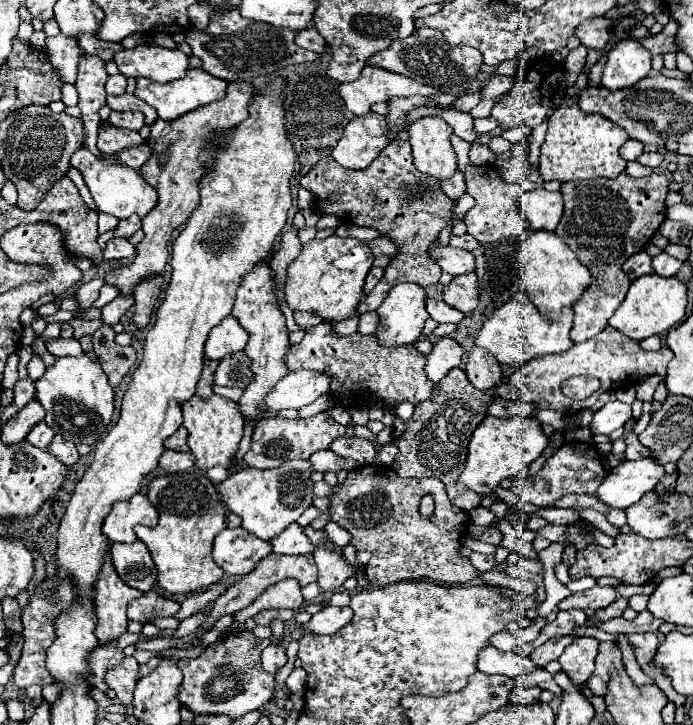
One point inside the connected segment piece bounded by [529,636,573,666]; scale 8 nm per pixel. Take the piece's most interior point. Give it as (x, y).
(551, 650)

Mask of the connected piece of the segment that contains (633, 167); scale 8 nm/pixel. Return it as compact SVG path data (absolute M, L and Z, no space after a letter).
M627 162L627 170L625 170L629 176L635 176L635 178L641 178L641 176L649 176L653 172L653 168L649 166L643 166L639 162Z

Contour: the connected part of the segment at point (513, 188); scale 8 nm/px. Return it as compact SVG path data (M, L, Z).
M451 136L451 144L455 148L457 154L457 162L459 162L459 170L465 174L465 184L467 184L467 192L475 198L475 206L467 212L465 216L465 224L467 224L467 232L479 242L479 244L493 244L493 242L501 242L513 236L523 236L531 226L527 216L521 212L521 206L517 204L519 196L527 190L535 190L539 186L543 186L541 174L537 168L531 168L531 174L521 182L521 184L507 184L505 180L501 180L499 172L495 170L495 166L475 166L469 162L469 152L471 144L461 140L459 136Z

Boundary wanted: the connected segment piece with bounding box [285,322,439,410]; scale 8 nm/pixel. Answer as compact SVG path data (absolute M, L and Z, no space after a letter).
M321 322L317 326L311 326L305 330L305 338L299 344L291 344L289 352L285 356L287 368L289 372L293 370L319 370L319 372L329 372L331 378L331 386L329 386L329 396L337 398L341 402L341 406L345 408L369 408L371 404L379 404L383 408L397 408L401 402L411 402L411 404L419 404L425 402L429 398L433 398L435 388L439 388L439 384L431 382L425 376L425 354L421 354L415 344L403 344L403 346L393 346L393 348L385 348L379 344L377 336L365 336L361 332L351 334L351 336L339 336L333 326L327 322Z

